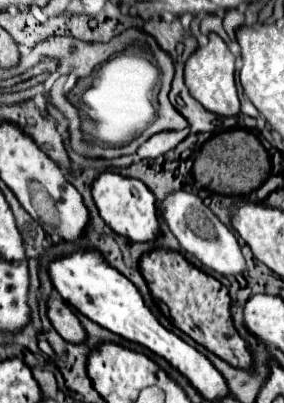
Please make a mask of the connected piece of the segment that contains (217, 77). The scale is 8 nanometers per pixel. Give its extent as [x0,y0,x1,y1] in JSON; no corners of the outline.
[184,34,240,116]

